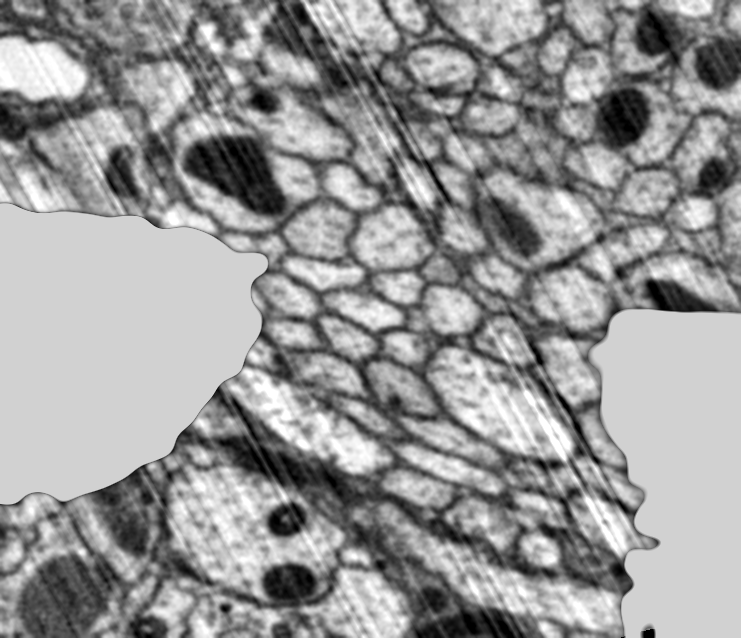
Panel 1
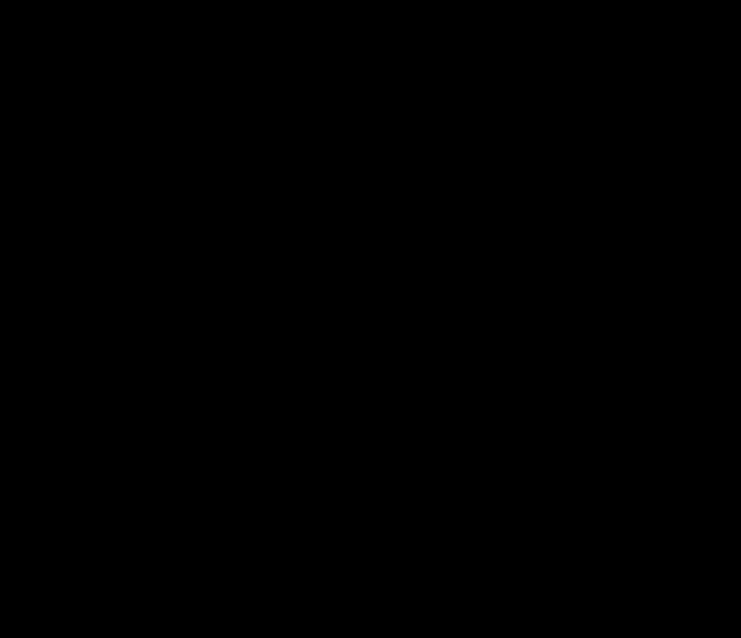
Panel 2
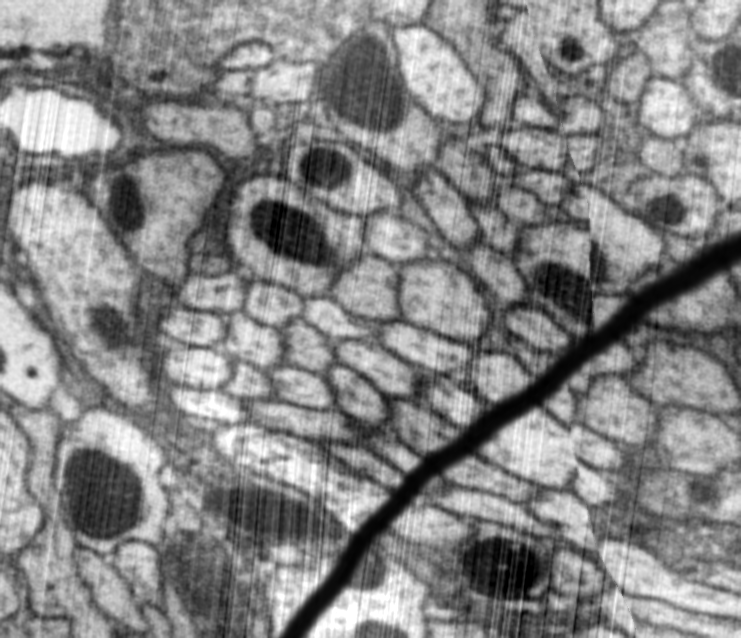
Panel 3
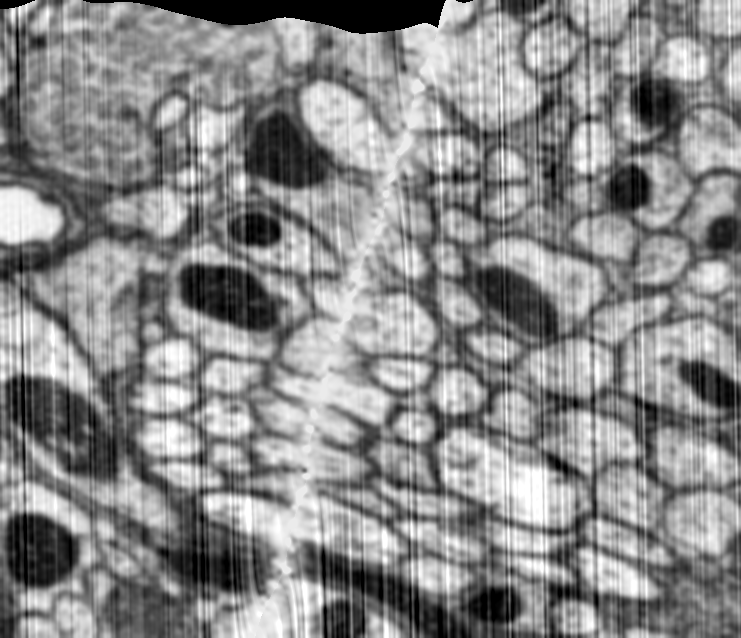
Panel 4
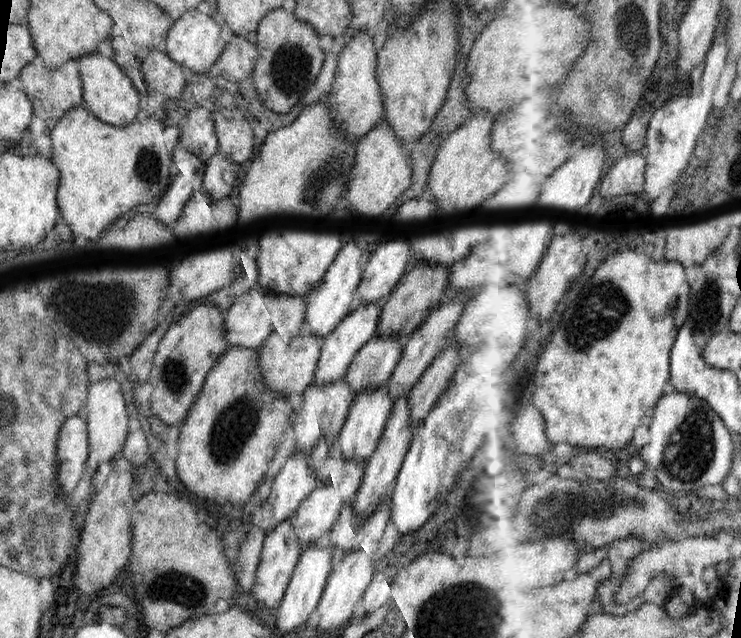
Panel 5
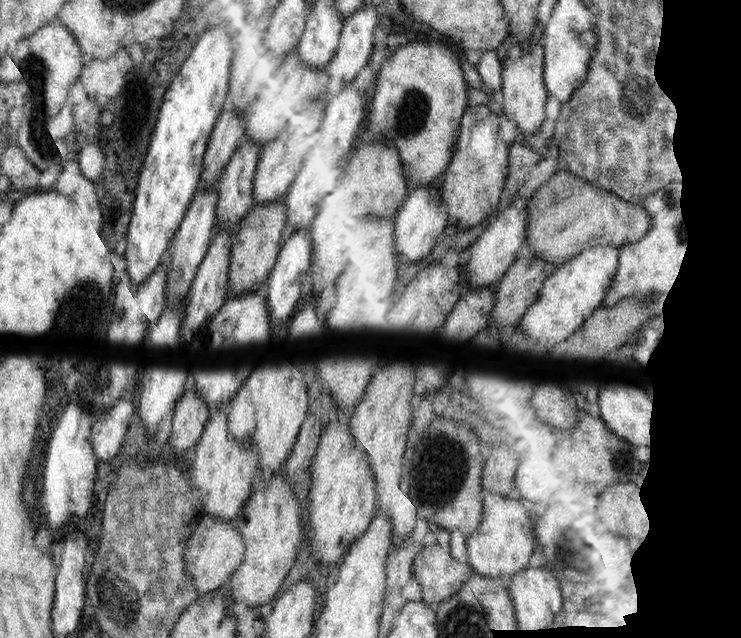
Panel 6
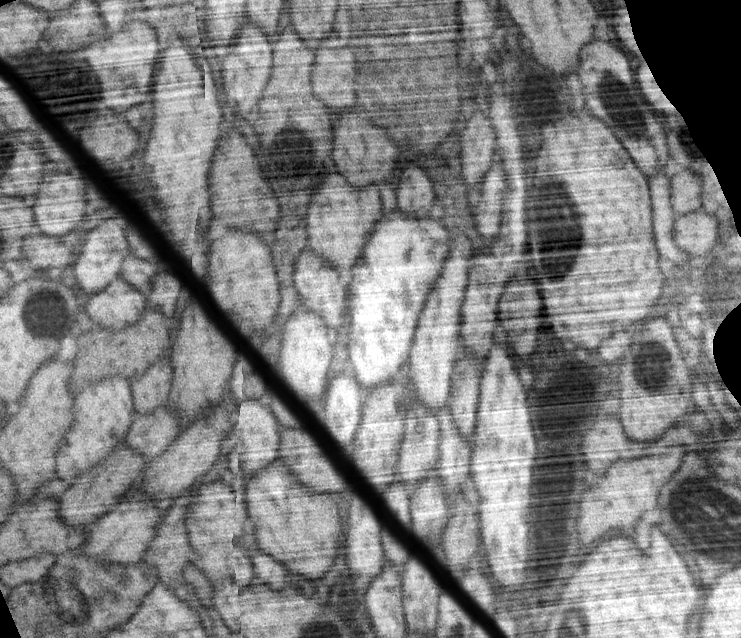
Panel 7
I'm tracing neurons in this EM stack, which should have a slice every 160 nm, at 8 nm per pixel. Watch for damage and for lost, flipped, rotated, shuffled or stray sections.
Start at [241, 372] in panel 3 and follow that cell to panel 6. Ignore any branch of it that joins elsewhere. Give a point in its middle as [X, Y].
[284, 32]

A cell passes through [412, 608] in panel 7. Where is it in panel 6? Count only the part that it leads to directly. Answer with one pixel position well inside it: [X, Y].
[319, 43]

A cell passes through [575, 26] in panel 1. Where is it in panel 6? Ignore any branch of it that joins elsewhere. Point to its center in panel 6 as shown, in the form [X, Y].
[589, 452]

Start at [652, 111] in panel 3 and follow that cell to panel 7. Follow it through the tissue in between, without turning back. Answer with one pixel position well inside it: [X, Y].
[61, 205]

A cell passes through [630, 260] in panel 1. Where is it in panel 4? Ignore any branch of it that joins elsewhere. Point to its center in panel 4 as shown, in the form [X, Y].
[613, 324]

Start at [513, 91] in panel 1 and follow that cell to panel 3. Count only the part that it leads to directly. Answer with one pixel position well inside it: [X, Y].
[577, 117]

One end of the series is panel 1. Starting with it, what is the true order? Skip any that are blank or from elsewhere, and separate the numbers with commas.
1, 4, 3, 5, 6, 7

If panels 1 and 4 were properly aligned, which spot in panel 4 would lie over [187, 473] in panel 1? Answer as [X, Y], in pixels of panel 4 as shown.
[224, 611]

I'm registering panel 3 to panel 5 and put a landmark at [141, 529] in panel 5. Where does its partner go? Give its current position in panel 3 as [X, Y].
[173, 140]

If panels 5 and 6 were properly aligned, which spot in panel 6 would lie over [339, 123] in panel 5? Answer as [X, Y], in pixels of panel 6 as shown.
[379, 433]

